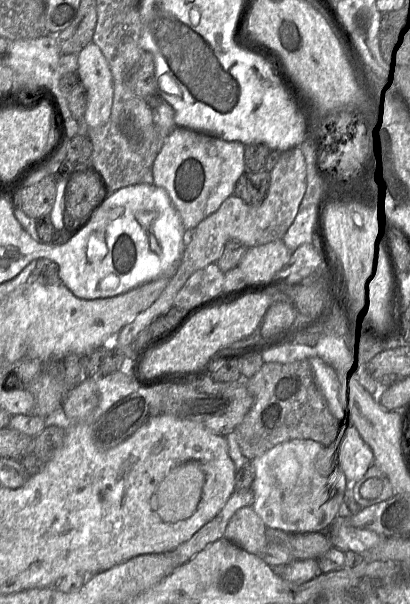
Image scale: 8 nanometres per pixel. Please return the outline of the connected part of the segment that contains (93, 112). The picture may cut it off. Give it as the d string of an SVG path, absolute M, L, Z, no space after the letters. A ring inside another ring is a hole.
M90 42L77 54L76 74L86 94L84 125L105 125L113 105L113 80L109 64L95 43Z

